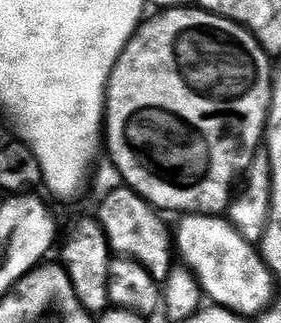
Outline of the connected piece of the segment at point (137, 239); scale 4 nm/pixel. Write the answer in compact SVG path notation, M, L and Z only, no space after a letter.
M125 186L112 189L103 198L102 205L96 211L96 218L101 221L110 247L115 253L140 262L156 281L165 282L171 279L170 267L174 264L175 241L174 244L170 241L170 228L162 221L163 213L146 201L139 192L133 192Z

